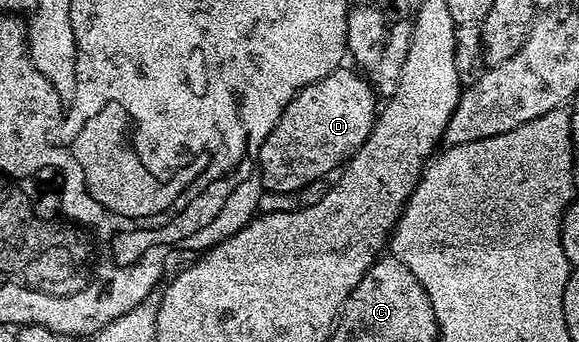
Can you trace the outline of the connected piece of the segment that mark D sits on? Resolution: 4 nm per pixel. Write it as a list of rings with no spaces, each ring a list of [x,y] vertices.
[[[348,68],[334,70],[329,76],[309,84],[299,90],[295,96],[295,106],[283,114],[283,122],[279,122],[279,130],[271,137],[271,142],[263,146],[263,167],[257,172],[257,178],[263,181],[262,189],[269,194],[295,194],[302,186],[310,184],[314,178],[323,178],[330,170],[338,171],[358,152],[361,144],[369,136],[371,127],[377,117],[377,91],[366,77],[354,74]]]

